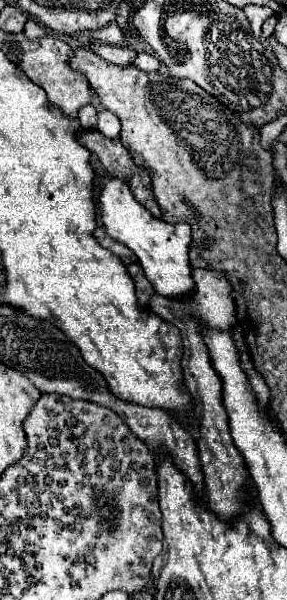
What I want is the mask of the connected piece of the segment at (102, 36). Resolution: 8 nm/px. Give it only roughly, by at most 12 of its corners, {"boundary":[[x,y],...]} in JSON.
{"boundary":[[107,25],[101,31],[77,35],[81,43],[97,39],[109,45],[123,45],[125,35],[119,25]]}

